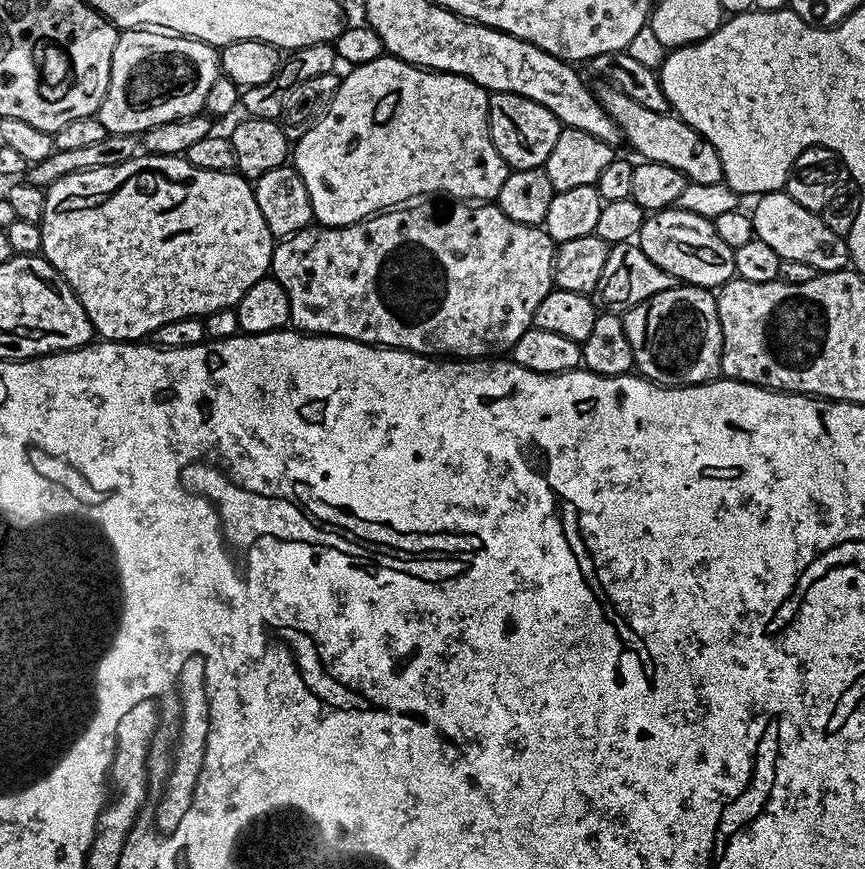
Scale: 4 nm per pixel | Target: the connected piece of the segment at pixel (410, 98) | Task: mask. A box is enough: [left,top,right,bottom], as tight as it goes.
[294,55,510,228]

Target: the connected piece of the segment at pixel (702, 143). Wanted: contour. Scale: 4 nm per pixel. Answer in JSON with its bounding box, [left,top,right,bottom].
[598,87,723,183]

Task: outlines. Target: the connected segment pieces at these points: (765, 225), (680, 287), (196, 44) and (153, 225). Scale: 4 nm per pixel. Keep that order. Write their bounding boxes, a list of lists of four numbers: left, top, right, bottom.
[[750,191,849,273],[622,283,722,388],[99,28,221,134],[39,154,274,342]]

